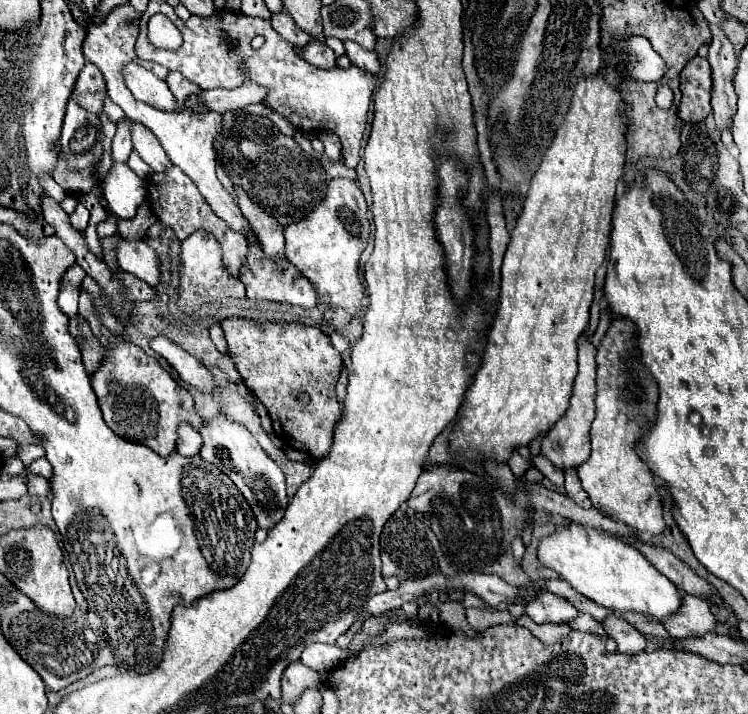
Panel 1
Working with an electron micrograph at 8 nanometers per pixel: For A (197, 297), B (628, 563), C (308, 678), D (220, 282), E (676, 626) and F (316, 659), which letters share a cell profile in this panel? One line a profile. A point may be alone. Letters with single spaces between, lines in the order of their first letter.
A D
B
C
E
F

